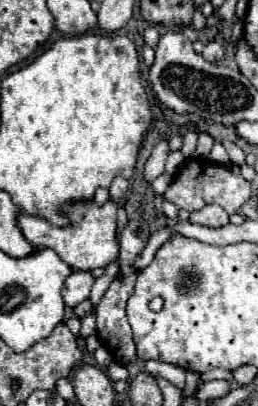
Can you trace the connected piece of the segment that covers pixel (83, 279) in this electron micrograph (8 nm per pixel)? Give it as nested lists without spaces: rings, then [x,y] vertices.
[[[73,270],[71,276],[65,280],[65,288],[63,288],[63,300],[65,300],[65,304],[73,308],[75,304],[87,300],[93,282],[95,282],[95,276],[91,272]]]

